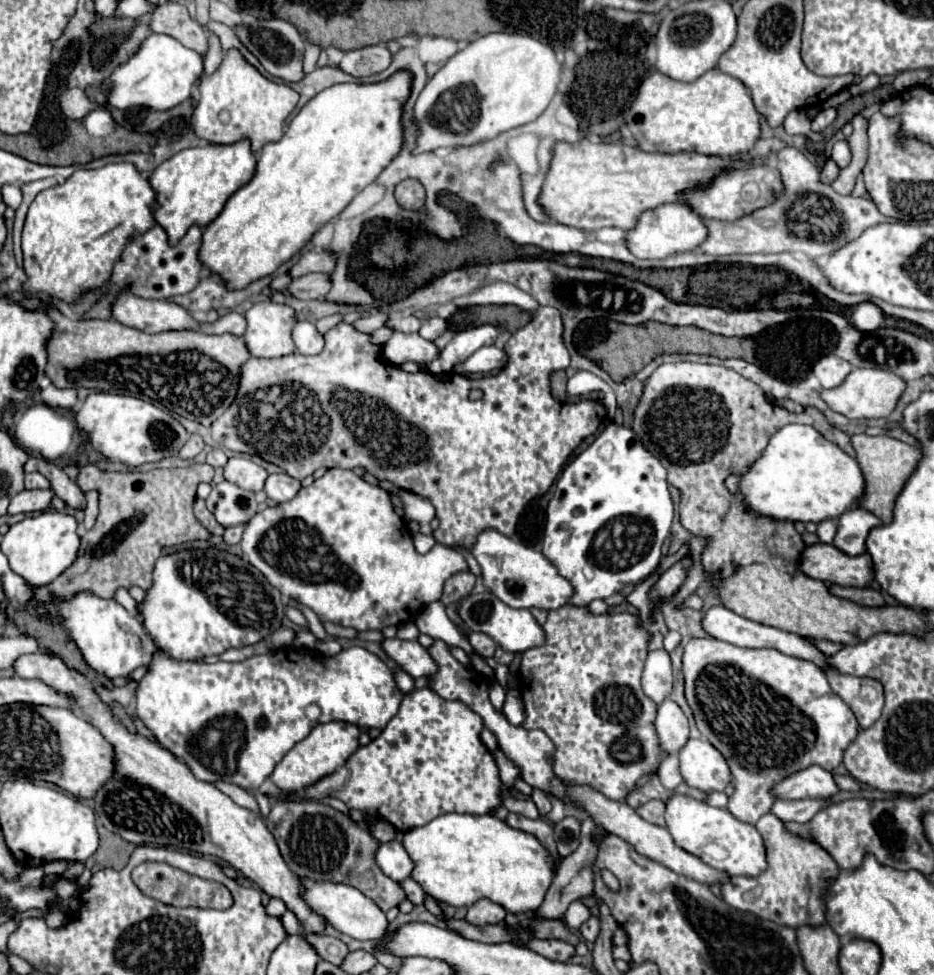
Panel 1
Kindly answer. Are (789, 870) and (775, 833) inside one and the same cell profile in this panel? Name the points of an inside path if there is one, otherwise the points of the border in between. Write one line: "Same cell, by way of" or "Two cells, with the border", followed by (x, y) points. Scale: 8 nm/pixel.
Same cell, by way of (789, 866)

